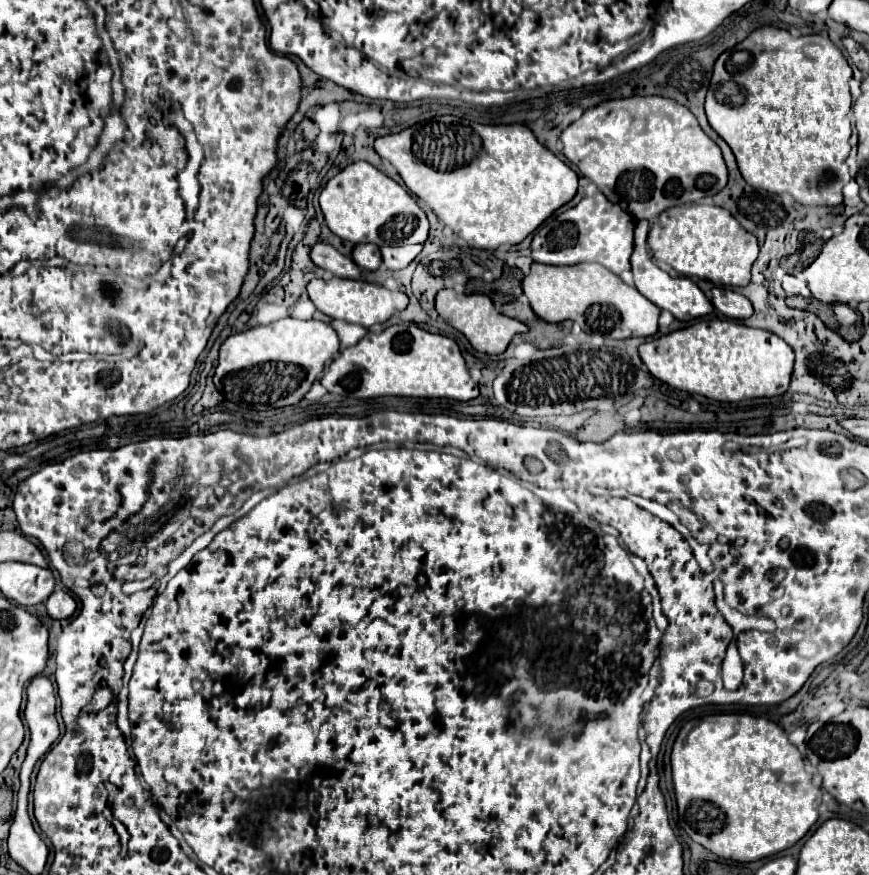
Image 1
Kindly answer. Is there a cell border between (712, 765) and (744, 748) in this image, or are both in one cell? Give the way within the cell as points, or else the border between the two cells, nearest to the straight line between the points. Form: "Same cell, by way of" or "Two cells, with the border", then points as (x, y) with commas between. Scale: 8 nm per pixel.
Same cell, by way of (735, 739)

